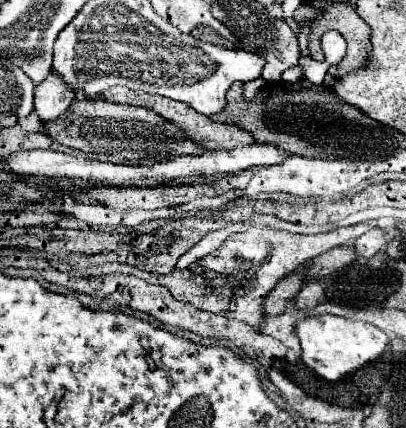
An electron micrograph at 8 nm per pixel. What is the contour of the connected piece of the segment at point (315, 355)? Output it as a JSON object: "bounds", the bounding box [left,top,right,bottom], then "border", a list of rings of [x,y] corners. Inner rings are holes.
{"bounds":[296,314,388,382],"border":[[[334,314],[308,316],[296,322],[296,334],[302,344],[302,362],[310,366],[318,376],[336,382],[344,374],[358,370],[360,366],[378,360],[388,348],[388,336],[374,324],[348,320]]]}

